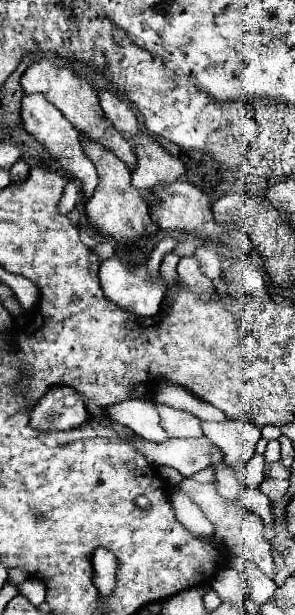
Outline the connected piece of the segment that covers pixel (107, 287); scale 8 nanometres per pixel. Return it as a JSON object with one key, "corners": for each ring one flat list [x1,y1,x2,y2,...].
{"corners":[[114,255,100,265,102,291,120,309,138,317,154,317,160,311,164,281,158,277,152,283,148,275,136,275,138,271,140,267,130,269,120,255]]}

